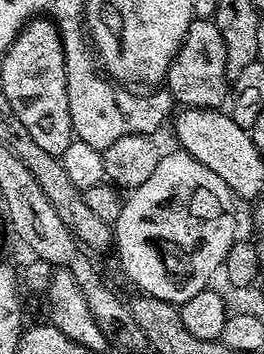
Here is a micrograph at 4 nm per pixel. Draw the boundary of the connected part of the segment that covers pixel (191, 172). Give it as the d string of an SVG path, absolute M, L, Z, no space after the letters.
M181 149L163 154L152 177L129 192L120 217L112 224L114 247L123 273L142 290L139 292L143 296L175 305L187 303L196 293L207 290L209 283L206 282L223 270L228 249L236 241L234 203L234 192L208 169L208 165L202 165L196 157Z

